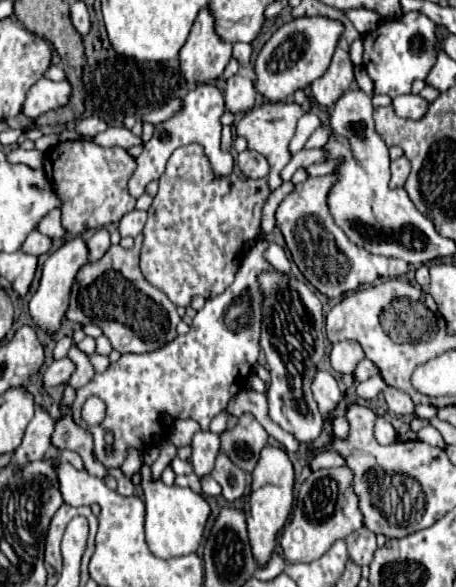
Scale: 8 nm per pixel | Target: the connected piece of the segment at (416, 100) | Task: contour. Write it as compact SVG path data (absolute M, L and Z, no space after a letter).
M403 94L393 98L391 102L393 110L401 118L411 118L411 120L421 120L427 114L429 102L423 100L419 94Z

